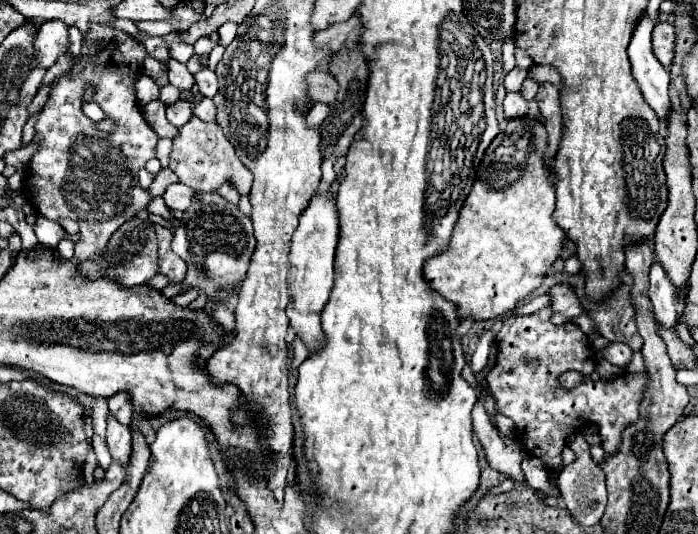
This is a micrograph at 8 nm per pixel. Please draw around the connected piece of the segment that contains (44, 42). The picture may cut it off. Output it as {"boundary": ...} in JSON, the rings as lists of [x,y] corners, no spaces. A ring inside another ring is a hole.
{"boundary":[[[47,20],[41,24],[35,48],[39,48],[39,56],[43,56],[43,64],[51,68],[59,54],[67,52],[69,46],[69,26],[61,20]]]}

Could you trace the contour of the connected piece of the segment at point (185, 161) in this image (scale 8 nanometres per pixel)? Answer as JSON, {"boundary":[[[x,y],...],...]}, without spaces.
{"boundary":[[[195,114],[185,126],[179,128],[179,134],[173,140],[169,168],[179,176],[183,184],[195,188],[197,192],[217,192],[225,182],[233,184],[241,194],[249,194],[251,190],[251,172],[237,158],[235,148],[227,140],[223,130],[217,124],[199,120]]]}

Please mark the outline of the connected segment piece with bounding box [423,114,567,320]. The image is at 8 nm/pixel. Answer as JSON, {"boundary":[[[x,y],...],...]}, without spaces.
{"boundary":[[[529,114],[527,116],[519,116],[519,118],[511,118],[507,120],[507,126],[493,138],[493,142],[489,144],[481,164],[479,164],[479,172],[477,172],[477,180],[475,180],[475,186],[471,188],[461,212],[459,212],[459,220],[455,224],[455,232],[451,236],[451,244],[445,252],[441,252],[439,256],[433,256],[431,260],[427,260],[425,264],[425,270],[423,274],[427,276],[427,282],[431,284],[431,288],[435,288],[437,292],[441,292],[443,296],[447,296],[449,300],[453,300],[455,304],[459,304],[459,318],[467,318],[467,316],[473,316],[475,320],[489,320],[489,318],[499,318],[503,316],[505,312],[513,310],[515,304],[519,300],[523,300],[527,294],[531,294],[533,290],[537,290],[541,284],[543,284],[543,278],[547,276],[547,272],[551,270],[553,262],[561,256],[563,252],[563,242],[567,240],[563,228],[557,226],[557,222],[553,220],[553,212],[555,212],[555,174],[553,174],[553,168],[545,164],[545,150],[547,150],[547,130],[543,126],[543,122],[531,118]]]}

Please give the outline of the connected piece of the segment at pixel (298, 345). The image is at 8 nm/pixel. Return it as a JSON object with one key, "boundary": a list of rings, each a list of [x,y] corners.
{"boundary":[[[295,338],[295,342],[293,342],[293,362],[291,362],[291,366],[297,368],[307,356],[309,356],[309,350],[307,350],[305,342],[303,342],[301,338]]]}

